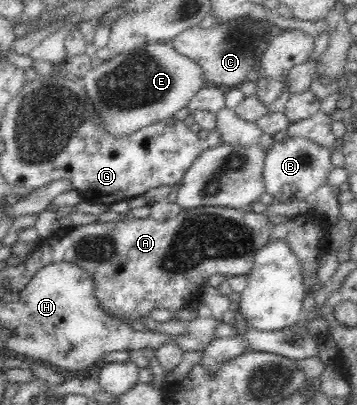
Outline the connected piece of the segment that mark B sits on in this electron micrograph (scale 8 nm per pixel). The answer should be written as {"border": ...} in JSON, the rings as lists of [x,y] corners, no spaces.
{"border":[[[289,137],[280,142],[274,142],[267,151],[262,163],[262,180],[264,192],[269,193],[275,201],[291,202],[305,200],[307,195],[316,191],[332,171],[330,162],[331,148],[326,148],[304,137]]]}

